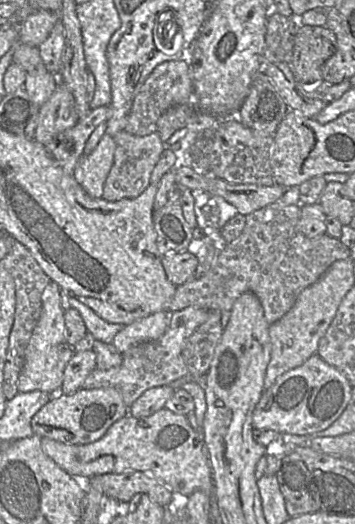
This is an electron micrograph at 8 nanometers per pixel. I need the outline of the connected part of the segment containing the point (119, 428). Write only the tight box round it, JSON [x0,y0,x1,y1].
[41,408,214,500]

